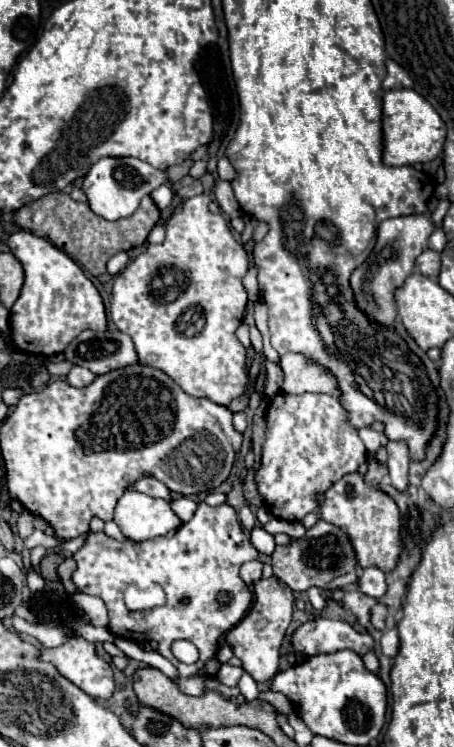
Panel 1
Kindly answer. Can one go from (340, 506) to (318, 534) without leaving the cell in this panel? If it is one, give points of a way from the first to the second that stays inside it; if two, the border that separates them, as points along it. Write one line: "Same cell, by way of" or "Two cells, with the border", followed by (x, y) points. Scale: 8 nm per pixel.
Two cells, with the border (318, 517), (322, 517), (322, 520), (334, 524), (335, 527), (340, 528), (348, 536), (351, 547), (354, 549), (358, 570), (360, 570)

